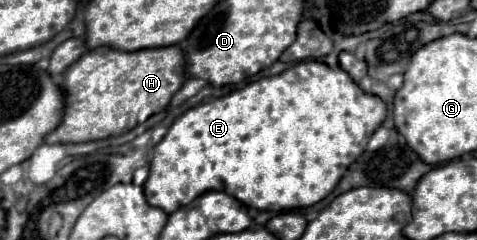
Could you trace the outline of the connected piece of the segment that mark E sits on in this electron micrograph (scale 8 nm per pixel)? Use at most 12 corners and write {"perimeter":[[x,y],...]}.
{"perimeter":[[299,61],[189,109],[143,185],[279,213],[325,199],[387,105]]}

